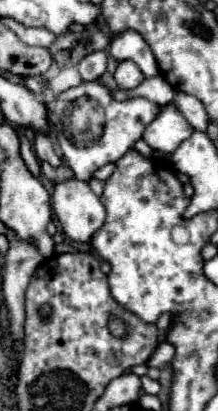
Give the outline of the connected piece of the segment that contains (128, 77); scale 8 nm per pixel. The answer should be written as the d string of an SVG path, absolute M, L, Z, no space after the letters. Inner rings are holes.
M122 61L114 71L114 79L120 89L134 89L144 81L144 75L132 61Z

